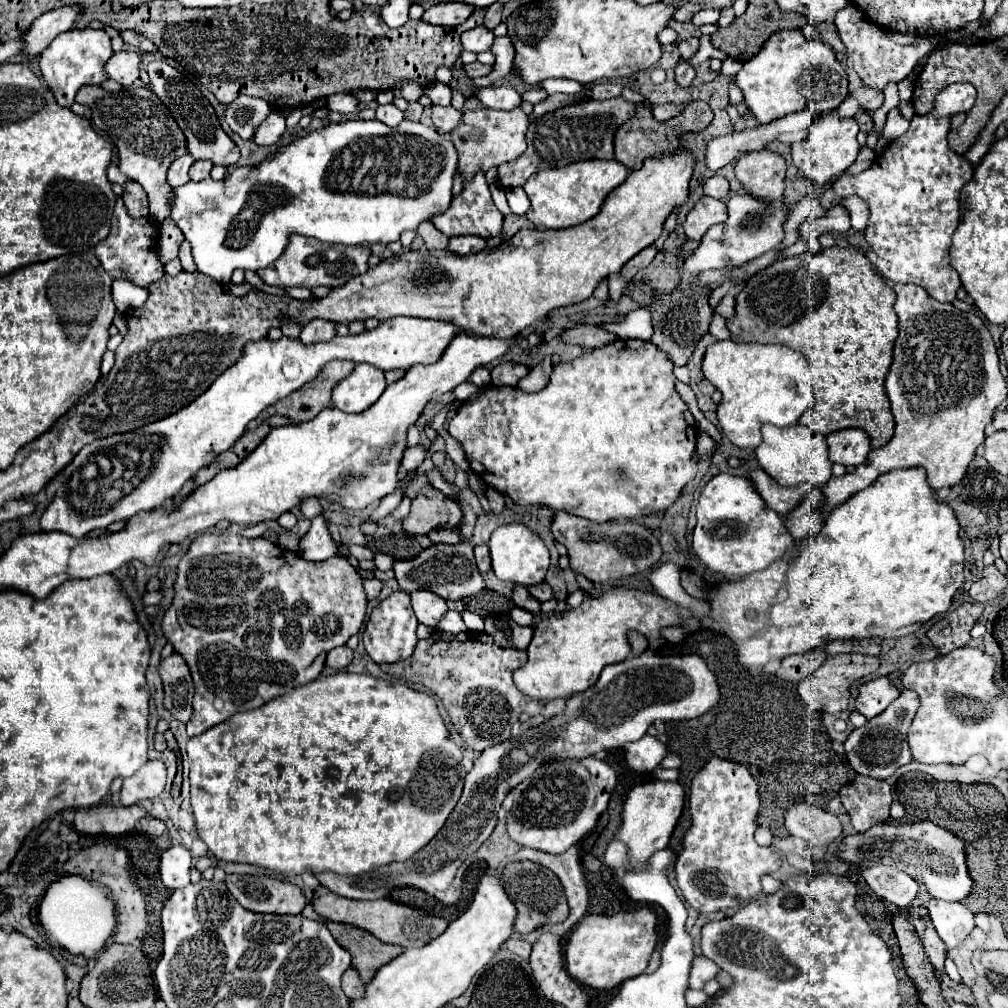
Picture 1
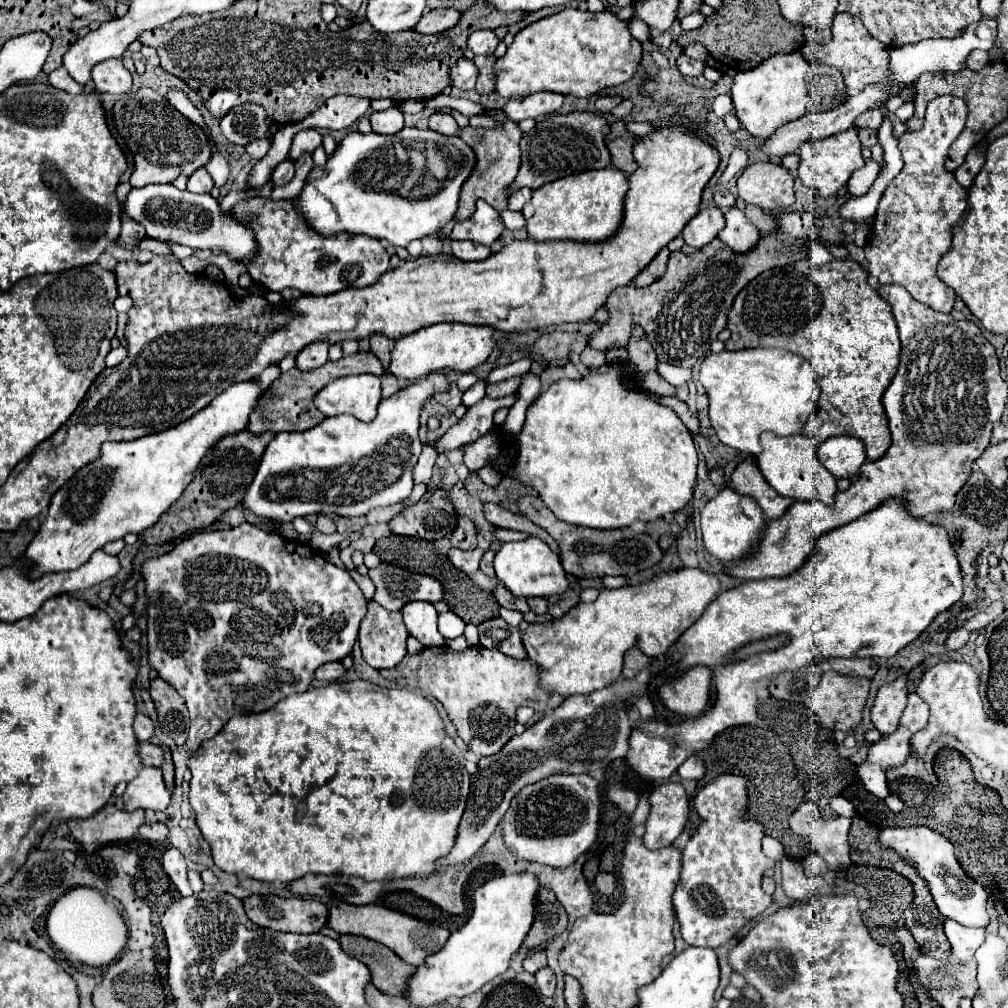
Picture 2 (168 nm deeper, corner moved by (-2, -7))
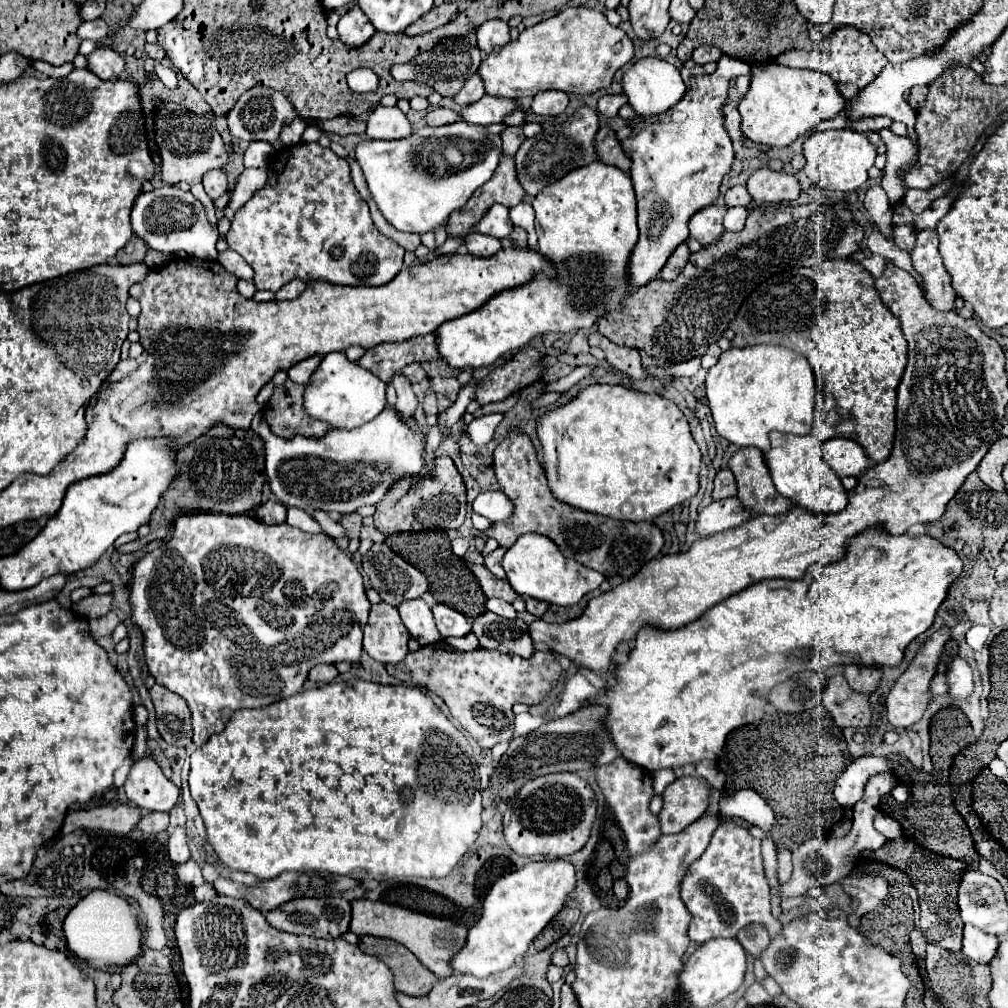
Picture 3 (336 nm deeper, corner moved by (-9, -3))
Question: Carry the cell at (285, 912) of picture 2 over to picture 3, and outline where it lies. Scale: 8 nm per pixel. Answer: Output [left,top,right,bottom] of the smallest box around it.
[266,897,350,939]

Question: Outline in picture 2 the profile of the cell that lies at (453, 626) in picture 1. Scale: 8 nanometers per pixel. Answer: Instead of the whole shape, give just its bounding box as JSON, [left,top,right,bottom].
[437,611,465,639]

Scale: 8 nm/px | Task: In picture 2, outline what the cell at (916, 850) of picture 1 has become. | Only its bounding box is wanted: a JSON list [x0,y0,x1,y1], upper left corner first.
[879,827,989,927]

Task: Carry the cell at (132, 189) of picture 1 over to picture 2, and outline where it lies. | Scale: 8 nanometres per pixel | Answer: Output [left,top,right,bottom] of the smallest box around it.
[115,217,145,251]

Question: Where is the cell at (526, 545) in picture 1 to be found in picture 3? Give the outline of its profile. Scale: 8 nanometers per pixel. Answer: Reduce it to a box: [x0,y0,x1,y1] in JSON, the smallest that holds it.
[502,533,604,607]

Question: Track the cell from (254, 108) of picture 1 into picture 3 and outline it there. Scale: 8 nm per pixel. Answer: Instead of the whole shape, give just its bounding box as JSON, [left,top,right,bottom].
[226,87,296,149]

